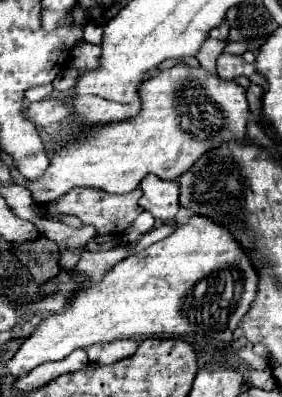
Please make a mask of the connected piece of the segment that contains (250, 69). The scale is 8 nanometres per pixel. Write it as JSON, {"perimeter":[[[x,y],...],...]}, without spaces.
{"perimeter":[[[223,52],[219,58],[217,58],[217,74],[225,80],[233,80],[237,76],[247,76],[251,82],[263,86],[263,78],[257,76],[257,70],[253,64],[247,64],[241,56],[233,56],[233,54],[227,54]]]}

